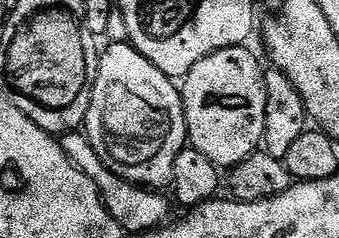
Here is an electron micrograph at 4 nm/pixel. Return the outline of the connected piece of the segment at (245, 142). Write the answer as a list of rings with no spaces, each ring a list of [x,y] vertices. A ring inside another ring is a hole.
[[[239,46],[213,52],[208,58],[196,62],[196,66],[192,66],[192,70],[180,84],[189,147],[200,150],[200,154],[204,154],[204,158],[211,160],[220,170],[229,170],[244,162],[244,158],[259,151],[262,143],[266,109],[266,73],[263,65],[258,65],[257,58],[248,49],[249,47]]]

